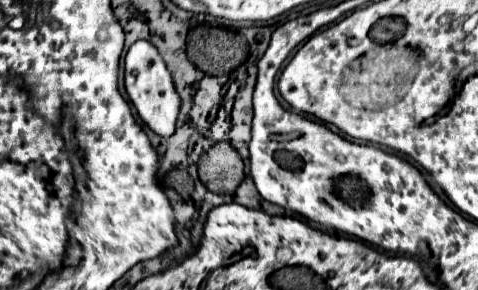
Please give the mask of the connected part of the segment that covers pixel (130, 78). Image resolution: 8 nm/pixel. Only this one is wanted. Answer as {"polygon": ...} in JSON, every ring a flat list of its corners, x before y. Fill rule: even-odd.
{"polygon":[[138,40,126,52,126,58,124,58,124,84,126,84,128,98,134,104,138,116,144,120,144,124,152,132,156,132,158,136,166,136,166,138,172,136,176,116,178,116,178,110,180,110,180,98,174,90,172,76,166,70,164,60,160,58,160,54,156,52,156,48,150,42]]}

